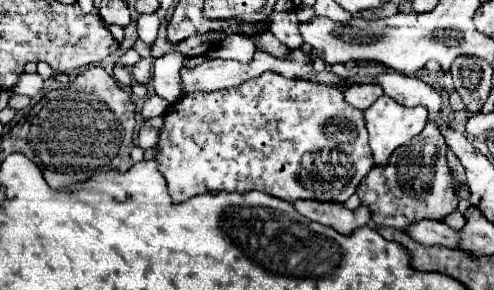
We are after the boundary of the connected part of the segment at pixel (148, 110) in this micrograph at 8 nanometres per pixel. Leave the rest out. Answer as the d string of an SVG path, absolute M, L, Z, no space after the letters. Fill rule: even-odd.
M150 95L144 105L142 105L142 117L158 117L158 115L164 115L168 111L168 101L164 101L160 95Z

